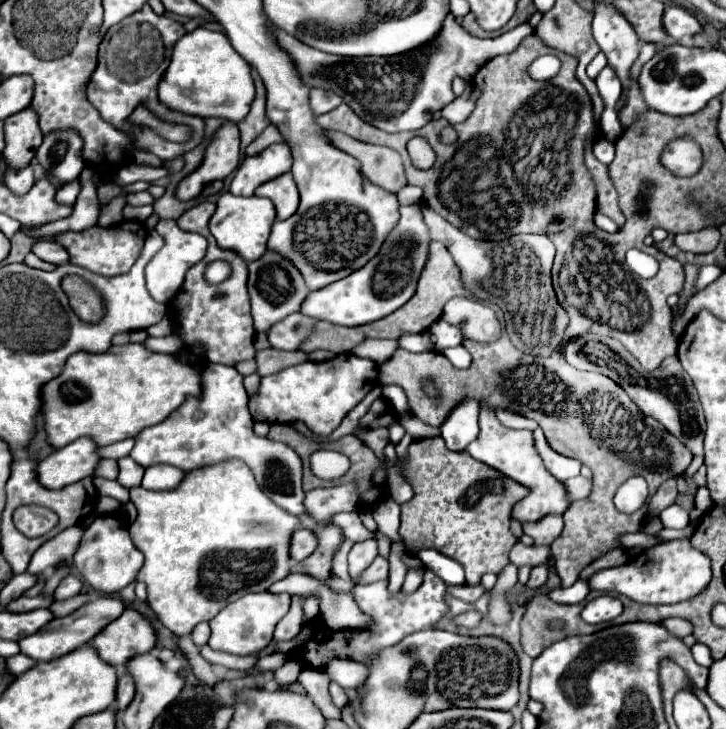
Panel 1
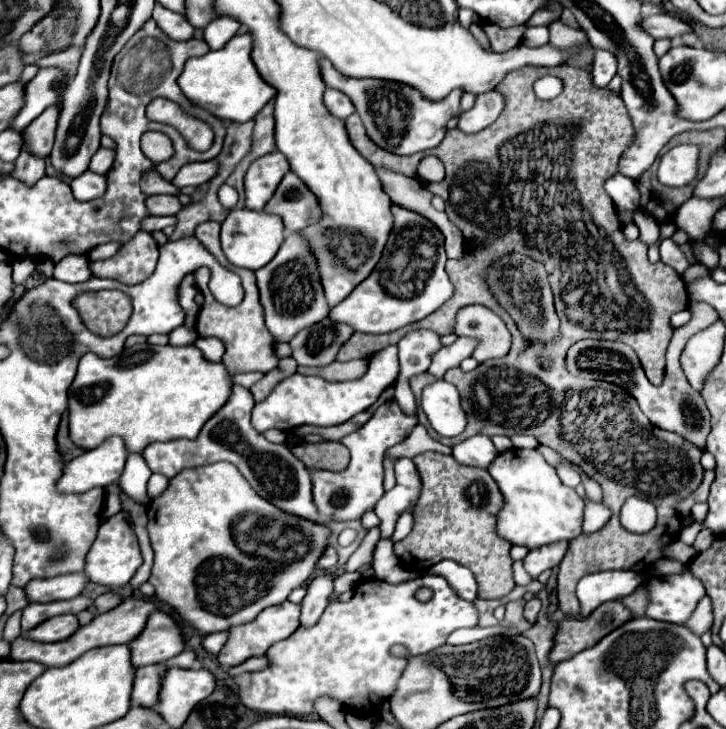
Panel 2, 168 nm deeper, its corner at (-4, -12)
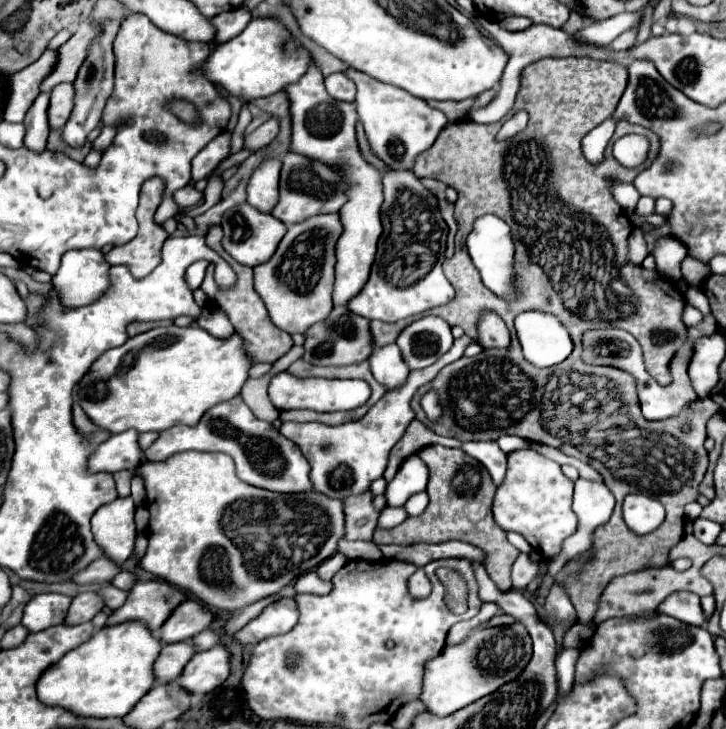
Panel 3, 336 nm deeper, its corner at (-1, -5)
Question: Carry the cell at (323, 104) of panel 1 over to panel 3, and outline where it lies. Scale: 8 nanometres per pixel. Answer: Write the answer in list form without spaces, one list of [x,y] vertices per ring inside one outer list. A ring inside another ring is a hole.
[[[332,73],[324,79],[324,85],[326,85],[326,91],[338,99],[338,101],[346,101],[346,103],[352,103],[354,97],[356,97],[356,87],[354,83],[344,75],[344,73]]]

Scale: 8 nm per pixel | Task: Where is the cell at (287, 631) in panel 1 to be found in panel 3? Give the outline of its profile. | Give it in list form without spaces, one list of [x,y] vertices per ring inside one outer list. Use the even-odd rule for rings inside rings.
[[[336,553],[336,555],[328,557],[322,565],[318,565],[316,573],[318,573],[318,577],[320,577],[322,581],[330,581],[330,579],[334,577],[334,573],[338,573],[346,561],[348,561],[348,559],[346,559],[342,553]]]

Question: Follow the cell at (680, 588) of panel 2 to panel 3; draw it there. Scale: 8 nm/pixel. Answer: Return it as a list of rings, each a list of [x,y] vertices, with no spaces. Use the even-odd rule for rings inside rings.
[[[690,591],[672,593],[658,607],[658,611],[662,611],[664,615],[670,615],[682,623],[688,623],[688,625],[704,625],[706,623],[702,607],[700,607],[700,597]]]

